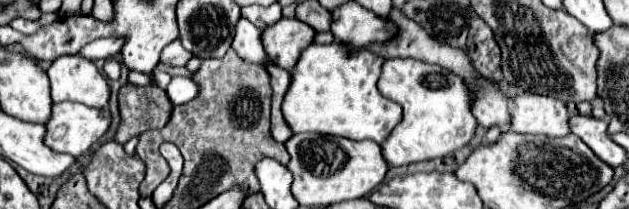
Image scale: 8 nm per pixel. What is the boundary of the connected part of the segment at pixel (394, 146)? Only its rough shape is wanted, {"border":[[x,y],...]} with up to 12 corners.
{"border":[[412,58],[382,66],[402,106],[380,144],[388,166],[442,158],[472,140],[470,90]]}

